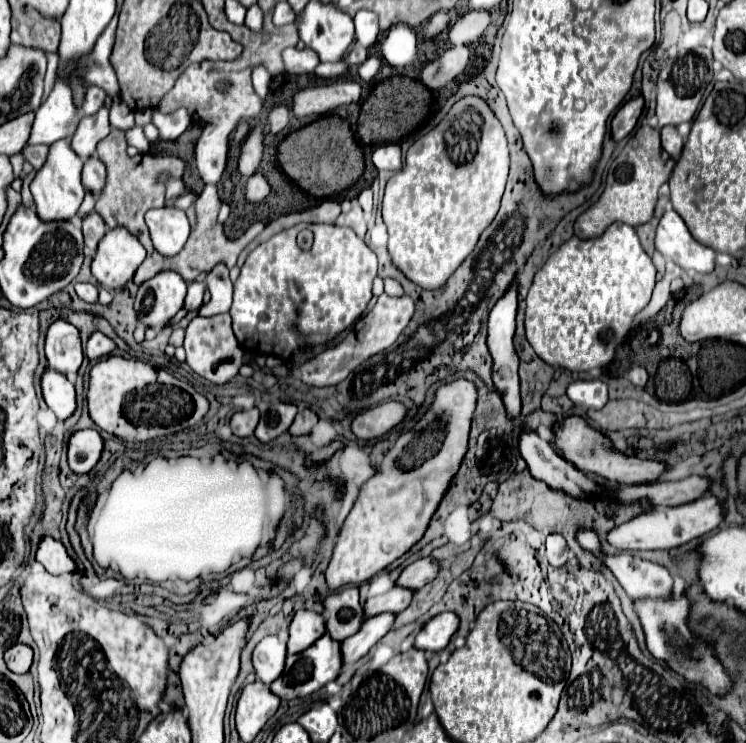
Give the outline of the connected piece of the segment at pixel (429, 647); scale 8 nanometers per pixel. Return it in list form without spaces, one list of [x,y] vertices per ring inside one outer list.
[[[440,613],[436,617],[432,617],[416,635],[414,639],[414,647],[428,651],[428,653],[436,653],[442,651],[450,637],[454,635],[454,631],[458,629],[458,617],[454,613]]]

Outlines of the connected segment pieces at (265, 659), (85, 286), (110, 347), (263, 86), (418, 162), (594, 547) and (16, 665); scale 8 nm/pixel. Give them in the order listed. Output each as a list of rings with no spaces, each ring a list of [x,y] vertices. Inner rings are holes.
[[[270,635],[270,637],[264,637],[256,645],[254,655],[252,655],[252,663],[254,663],[258,677],[266,685],[272,685],[272,681],[276,681],[282,675],[284,665],[286,665],[286,657],[288,657],[286,643],[280,641],[278,637]]]
[[[76,283],[76,293],[86,303],[96,303],[98,301],[98,287],[92,285],[92,283]]]
[[[94,333],[86,343],[86,355],[90,361],[108,357],[114,349],[116,349],[116,343],[110,337],[106,337],[104,333]]]
[[[256,67],[252,71],[252,83],[254,83],[254,91],[258,93],[258,97],[266,97],[268,95],[268,85],[270,85],[270,73],[264,67]]]
[[[460,99],[438,127],[434,127],[408,149],[404,167],[388,179],[382,203],[382,219],[390,235],[388,253],[394,267],[400,269],[408,281],[420,285],[422,289],[440,289],[470,255],[482,231],[496,217],[506,177],[508,147],[500,121],[494,117],[494,113],[490,113],[482,99]]]
[[[578,531],[578,543],[584,547],[584,549],[590,549],[592,553],[600,555],[600,541],[598,541],[598,535],[592,533],[592,531]]]
[[[14,643],[6,651],[6,663],[14,673],[28,673],[34,663],[34,651],[28,645]]]

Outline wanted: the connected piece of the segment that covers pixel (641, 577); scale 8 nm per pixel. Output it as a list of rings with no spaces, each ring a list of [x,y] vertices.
[[[622,553],[616,557],[602,557],[606,561],[606,567],[614,573],[614,577],[620,581],[628,597],[640,601],[640,599],[670,599],[674,581],[662,565],[644,561],[640,557],[634,557],[630,553]]]

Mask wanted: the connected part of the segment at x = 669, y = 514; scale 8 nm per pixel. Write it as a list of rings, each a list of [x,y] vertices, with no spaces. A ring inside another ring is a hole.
[[[700,497],[696,501],[678,505],[678,507],[656,507],[648,513],[632,517],[630,521],[616,525],[606,533],[606,541],[620,549],[620,551],[660,551],[660,549],[674,549],[680,547],[696,537],[706,535],[708,531],[716,529],[724,519],[724,509],[716,497]]]

